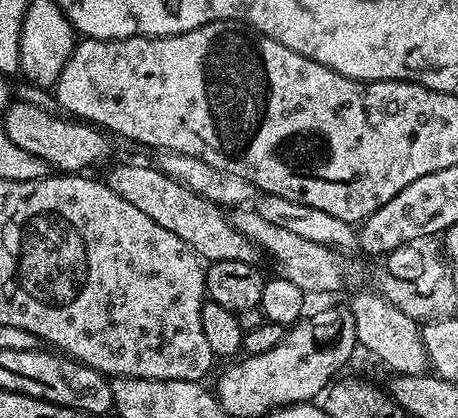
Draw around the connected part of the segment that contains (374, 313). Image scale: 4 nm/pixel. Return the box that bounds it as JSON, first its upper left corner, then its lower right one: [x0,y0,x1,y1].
[351,291,428,374]

